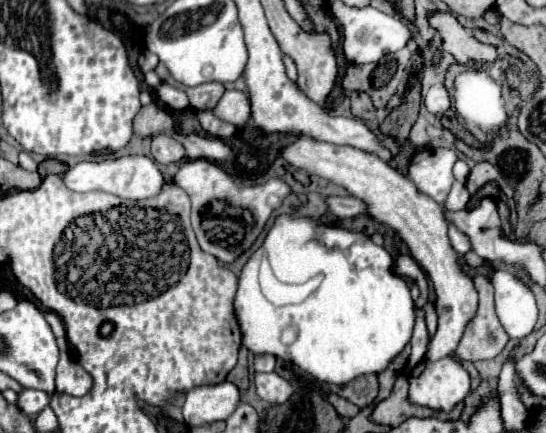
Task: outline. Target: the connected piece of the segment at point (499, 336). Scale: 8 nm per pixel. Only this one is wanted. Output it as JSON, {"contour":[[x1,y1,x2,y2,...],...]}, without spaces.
{"contour":[[478,274,474,278,474,284,480,294,480,308,478,308,478,316,470,322,458,350,454,352,454,358,460,362,496,358,508,342,508,336,502,330,498,316,494,312,494,288,490,278]]}

